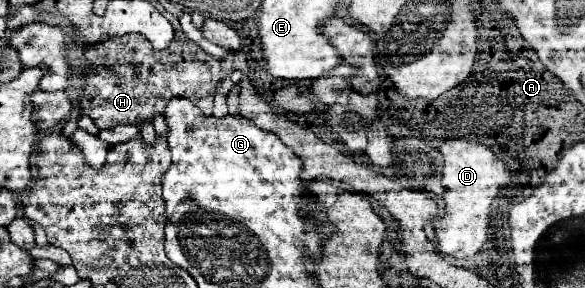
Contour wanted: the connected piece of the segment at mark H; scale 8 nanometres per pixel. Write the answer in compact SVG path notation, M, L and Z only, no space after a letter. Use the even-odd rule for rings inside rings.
M176 29L174 38L167 48L161 51L152 48L155 51L155 58L153 50L145 50L149 48L147 43L150 44L143 35L129 33L117 38L105 38L85 50L87 70L79 100L83 114L87 114L97 128L103 130L103 128L113 128L117 124L141 124L153 120L157 112L163 114L167 102L175 96L191 100L201 112L205 112L205 116L213 114L213 98L217 82L235 70L240 70L244 75L249 73L248 60L241 50L231 52L225 58L213 58L188 39L180 29ZM136 47L144 49L139 50L139 62L131 60L131 51L135 51Z

